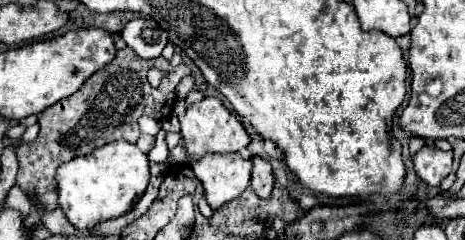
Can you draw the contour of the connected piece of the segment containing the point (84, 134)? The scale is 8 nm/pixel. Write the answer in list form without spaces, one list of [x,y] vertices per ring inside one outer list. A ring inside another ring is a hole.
[[[130,48],[118,50],[116,58],[106,68],[92,74],[90,80],[86,80],[86,84],[76,94],[56,102],[54,106],[50,106],[38,114],[38,120],[40,120],[38,138],[30,144],[22,144],[16,150],[16,156],[20,162],[16,184],[44,212],[58,208],[56,182],[54,182],[56,168],[62,162],[68,162],[68,160],[82,156],[82,154],[88,154],[96,146],[104,146],[114,140],[136,142],[140,136],[138,118],[142,114],[152,116],[156,120],[170,116],[172,104],[176,102],[174,88],[188,74],[190,74],[190,68],[186,64],[180,64],[174,68],[162,56],[156,60],[142,60]],[[150,68],[158,68],[158,70],[166,72],[162,78],[162,84],[158,88],[152,88],[146,82],[146,74]],[[70,146],[74,146],[74,148],[70,148]]]

